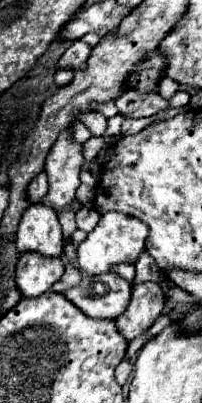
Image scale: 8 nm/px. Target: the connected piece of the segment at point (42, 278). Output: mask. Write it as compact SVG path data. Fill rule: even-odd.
M27 251L17 263L17 287L23 297L37 297L53 287L65 271L63 259L45 259Z

